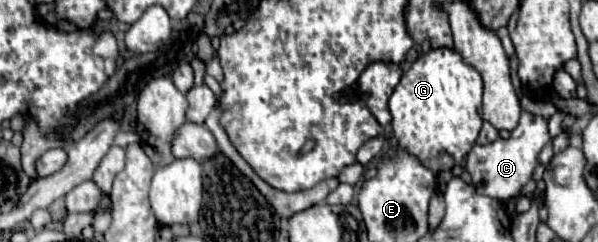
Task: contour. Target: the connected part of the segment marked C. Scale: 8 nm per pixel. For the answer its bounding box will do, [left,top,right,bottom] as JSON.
[465,111,551,201]

